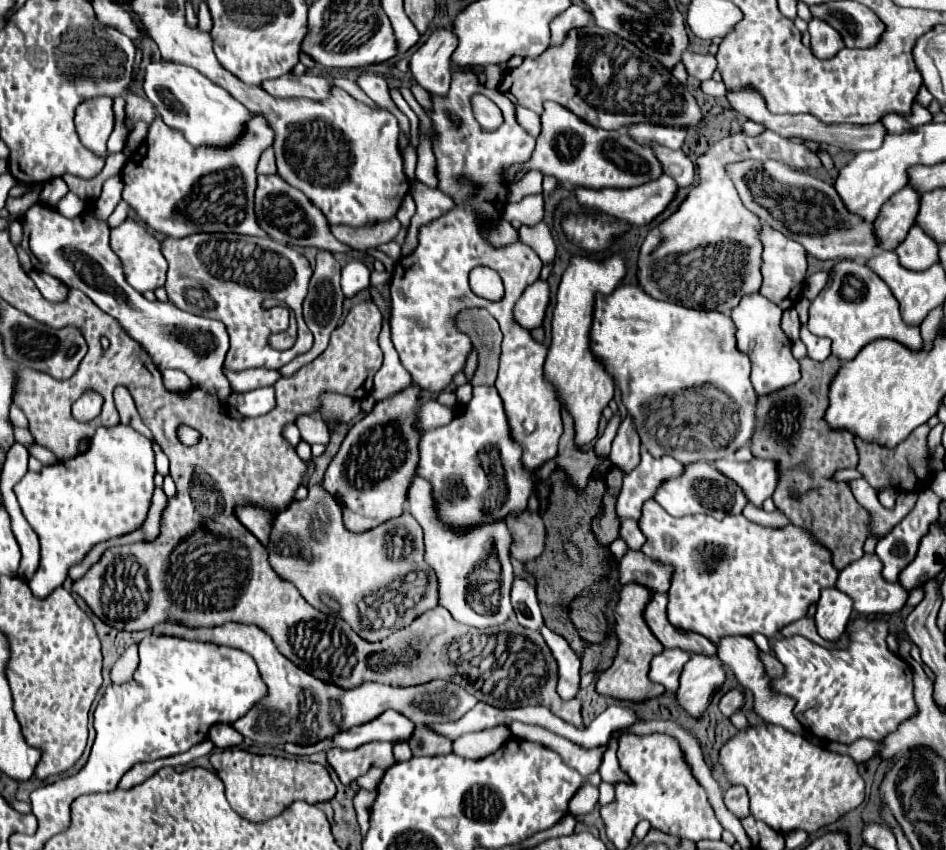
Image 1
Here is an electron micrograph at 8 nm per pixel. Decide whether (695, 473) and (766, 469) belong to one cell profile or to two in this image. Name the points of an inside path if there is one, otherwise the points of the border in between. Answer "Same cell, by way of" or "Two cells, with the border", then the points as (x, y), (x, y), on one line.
Two cells, with the border (714, 464), (715, 467), (722, 471), (722, 474), (734, 479), (734, 482), (737, 482), (738, 486), (742, 487), (745, 495), (749, 498), (749, 503)

